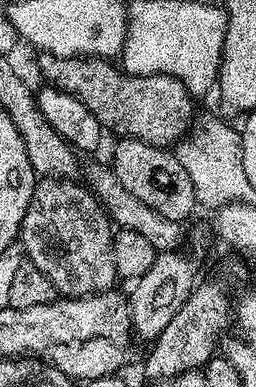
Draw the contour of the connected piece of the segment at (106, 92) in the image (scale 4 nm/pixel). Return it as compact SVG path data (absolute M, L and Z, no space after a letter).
M45 54L37 58L45 83L77 96L92 114L96 114L107 133L115 132L115 137L169 149L177 145L195 123L195 97L175 76L129 76L117 63L104 58L60 58Z

